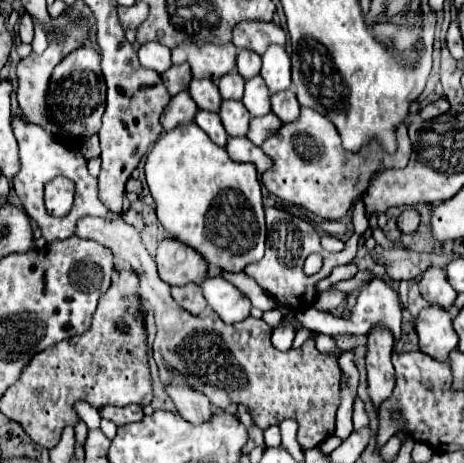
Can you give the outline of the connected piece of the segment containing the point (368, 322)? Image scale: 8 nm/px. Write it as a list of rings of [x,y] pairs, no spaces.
[[[377,278],[359,290],[357,302],[355,302],[349,316],[336,317],[329,312],[322,312],[314,306],[309,306],[304,311],[298,312],[295,317],[307,329],[331,336],[336,334],[367,334],[377,324],[385,325],[394,334],[396,341],[402,335],[402,311],[401,306],[399,306],[399,298],[395,296],[395,292],[389,284],[385,284],[383,280],[377,280]]]

